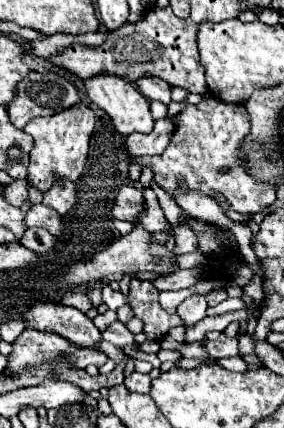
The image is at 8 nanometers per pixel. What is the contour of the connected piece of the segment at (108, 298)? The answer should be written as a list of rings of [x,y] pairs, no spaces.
[[[104,286],[104,288],[102,288],[102,300],[104,300],[104,304],[106,304],[110,310],[118,310],[118,308],[124,304],[122,292],[116,292],[116,290],[112,290],[110,286]]]

